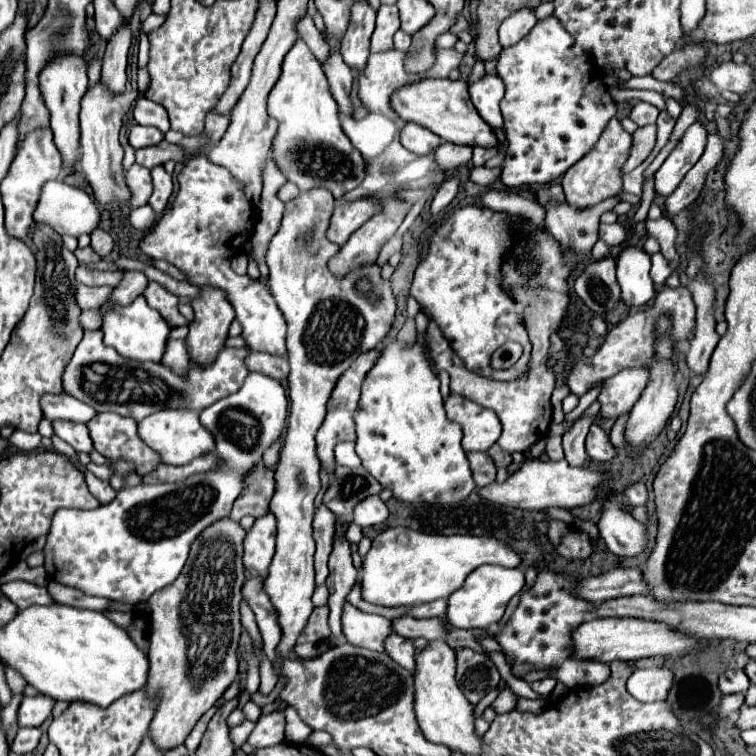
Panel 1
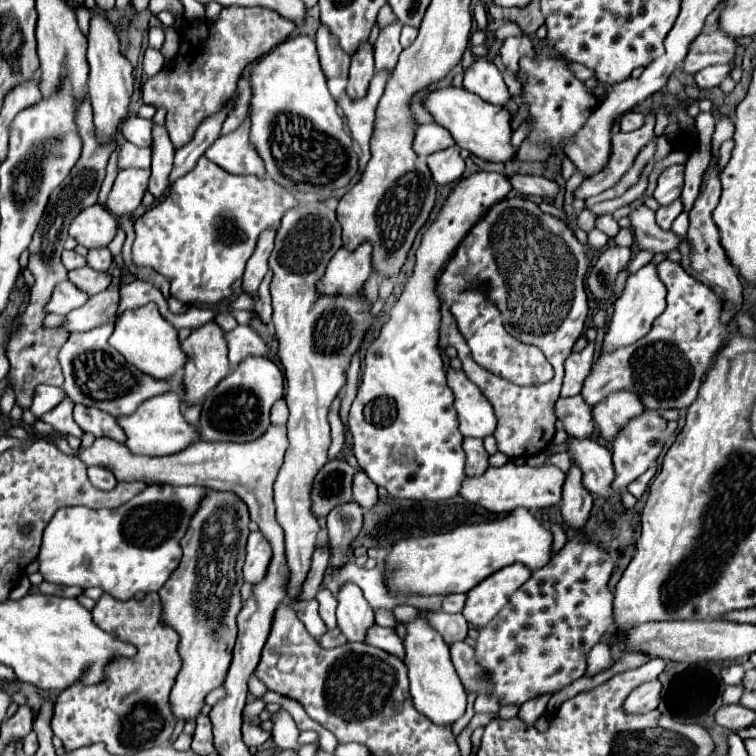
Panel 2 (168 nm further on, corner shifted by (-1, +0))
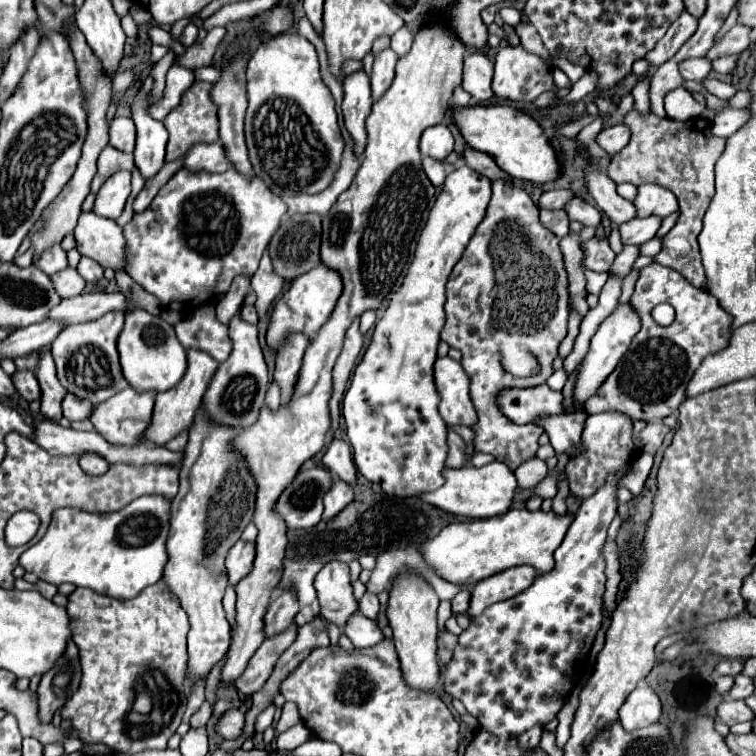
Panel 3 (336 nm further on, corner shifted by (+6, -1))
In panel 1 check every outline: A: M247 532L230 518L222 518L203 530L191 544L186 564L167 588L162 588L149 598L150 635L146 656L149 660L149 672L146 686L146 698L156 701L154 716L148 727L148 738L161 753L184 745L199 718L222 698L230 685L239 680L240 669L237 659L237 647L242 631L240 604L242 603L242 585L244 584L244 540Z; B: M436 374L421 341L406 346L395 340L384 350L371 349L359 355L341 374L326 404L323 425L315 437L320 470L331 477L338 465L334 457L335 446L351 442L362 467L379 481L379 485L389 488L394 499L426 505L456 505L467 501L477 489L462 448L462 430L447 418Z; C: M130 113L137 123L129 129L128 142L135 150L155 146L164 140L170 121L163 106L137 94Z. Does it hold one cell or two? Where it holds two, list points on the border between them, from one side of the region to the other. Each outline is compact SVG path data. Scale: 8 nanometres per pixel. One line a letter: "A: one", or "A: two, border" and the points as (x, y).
A: one
B: two, border (382, 350), (378, 355), (378, 359), (362, 381), (358, 404), (353, 414), (355, 442)
C: two, border (137, 123), (152, 124), (163, 133)

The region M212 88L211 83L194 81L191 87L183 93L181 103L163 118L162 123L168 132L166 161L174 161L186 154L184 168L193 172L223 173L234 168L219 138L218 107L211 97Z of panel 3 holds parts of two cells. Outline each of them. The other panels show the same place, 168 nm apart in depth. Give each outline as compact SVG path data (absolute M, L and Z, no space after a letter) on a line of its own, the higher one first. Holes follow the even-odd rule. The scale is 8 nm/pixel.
M194 81L183 93L181 103L163 118L163 125L168 132L166 161L174 161L186 154L193 145L220 141L218 107L213 102L211 90L213 85L204 81Z
M215 141L193 145L186 153L184 168L193 172L223 173L232 170L234 165L228 159L223 142Z

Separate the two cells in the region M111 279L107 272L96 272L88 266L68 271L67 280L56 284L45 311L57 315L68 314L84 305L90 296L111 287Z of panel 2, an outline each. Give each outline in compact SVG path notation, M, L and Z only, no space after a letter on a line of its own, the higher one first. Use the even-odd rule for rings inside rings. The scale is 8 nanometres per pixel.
M83 266L68 271L67 279L90 297L111 287L112 277L107 272L96 272L88 266Z
M63 280L56 284L51 298L48 299L47 305L45 305L45 311L65 315L76 308L80 308L88 298L88 294L74 286L70 280Z

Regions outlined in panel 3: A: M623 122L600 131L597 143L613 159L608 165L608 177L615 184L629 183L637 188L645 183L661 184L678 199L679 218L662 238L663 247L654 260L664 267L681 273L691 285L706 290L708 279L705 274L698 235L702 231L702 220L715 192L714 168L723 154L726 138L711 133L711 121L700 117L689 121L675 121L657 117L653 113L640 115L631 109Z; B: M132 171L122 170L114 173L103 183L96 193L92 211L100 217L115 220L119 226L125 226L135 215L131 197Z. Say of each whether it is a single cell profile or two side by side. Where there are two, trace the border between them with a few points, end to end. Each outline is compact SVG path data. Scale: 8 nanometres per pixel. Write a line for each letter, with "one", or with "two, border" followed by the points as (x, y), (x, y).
A: two, border (622, 122), (628, 127), (630, 137), (625, 146), (613, 156)
B: two, border (129, 193), (120, 214), (115, 220)

